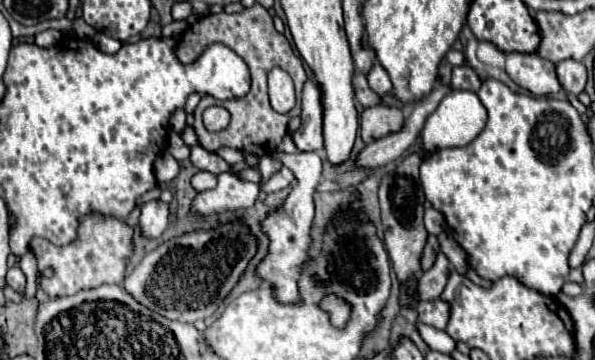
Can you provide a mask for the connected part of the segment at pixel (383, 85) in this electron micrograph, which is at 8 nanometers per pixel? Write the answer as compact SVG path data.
M378 61L372 63L372 69L368 71L366 79L368 79L370 89L372 89L374 93L378 93L378 95L386 95L386 93L390 93L390 89L392 89L390 77L388 77L388 73L382 69L382 65L378 65Z

